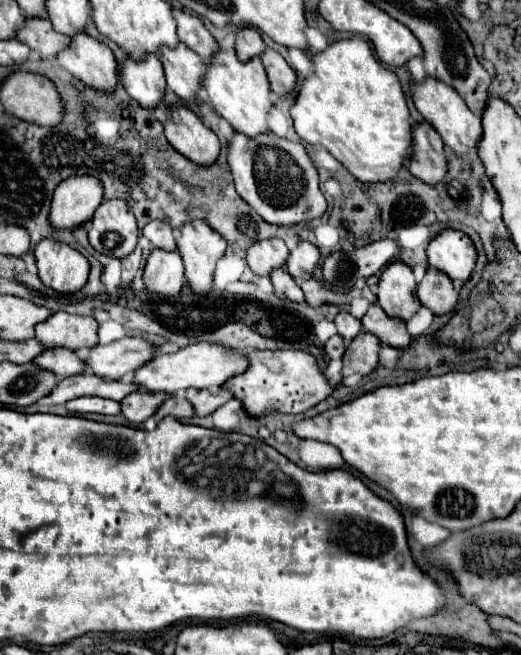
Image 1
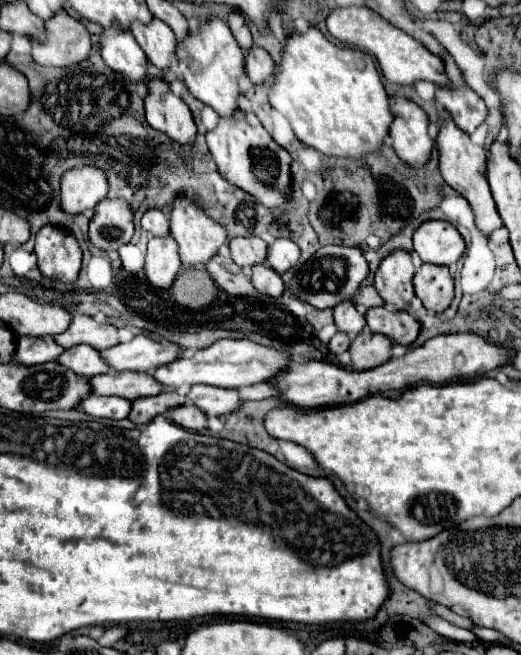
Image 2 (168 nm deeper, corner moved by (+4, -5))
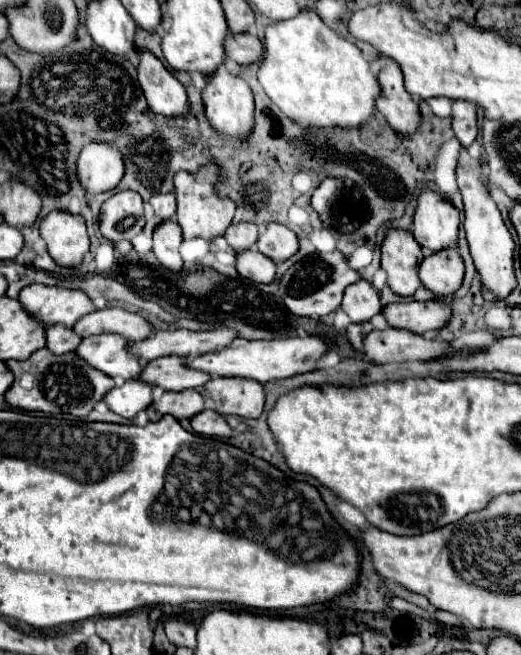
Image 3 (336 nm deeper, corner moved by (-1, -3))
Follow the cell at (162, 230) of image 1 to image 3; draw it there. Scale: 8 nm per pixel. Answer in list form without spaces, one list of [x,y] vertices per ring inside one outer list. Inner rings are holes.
[[[174,193],[152,195],[150,205],[154,207],[154,213],[156,213],[162,221],[174,219],[174,215],[176,215],[176,197],[174,197]]]

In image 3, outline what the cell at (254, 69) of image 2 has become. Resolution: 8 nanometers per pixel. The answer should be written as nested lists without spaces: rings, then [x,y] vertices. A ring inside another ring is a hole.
[[[228,33],[228,39],[224,39],[224,51],[226,57],[236,61],[238,65],[248,65],[262,55],[262,43],[258,37],[250,33],[240,33],[240,35]]]

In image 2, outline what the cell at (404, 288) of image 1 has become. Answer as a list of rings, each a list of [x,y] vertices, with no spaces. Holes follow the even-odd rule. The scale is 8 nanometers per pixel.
[[[393,251],[387,255],[375,271],[375,289],[385,301],[385,307],[393,311],[405,311],[413,293],[413,263],[407,251]]]

